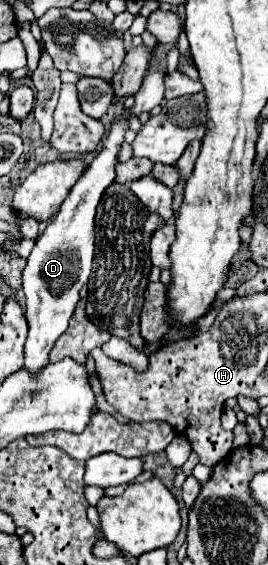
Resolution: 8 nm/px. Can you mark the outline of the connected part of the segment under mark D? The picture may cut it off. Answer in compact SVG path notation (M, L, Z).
M149 64L151 72L145 74L139 92L135 94L135 104L129 108L127 116L119 114L107 132L101 152L93 158L87 166L85 174L77 180L71 188L69 196L61 204L55 218L49 220L45 232L37 238L31 256L27 258L27 266L23 270L23 292L27 296L27 324L29 336L25 344L25 370L35 374L37 370L47 366L49 350L53 348L55 340L67 330L69 318L75 312L79 302L79 290L87 284L91 268L93 268L93 252L95 252L95 208L109 184L115 180L115 166L121 144L125 142L125 132L129 128L129 120L133 116L141 116L143 112L153 110L163 100L163 78L165 72L157 68L157 64Z

